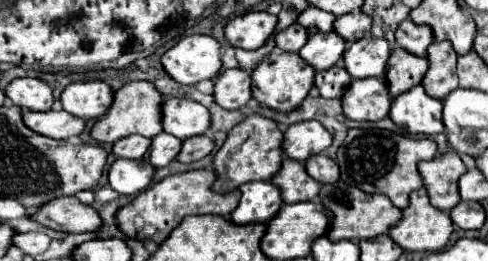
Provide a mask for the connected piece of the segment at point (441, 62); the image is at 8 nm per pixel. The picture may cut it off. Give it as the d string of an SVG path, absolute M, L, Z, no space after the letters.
M432 42L428 46L430 68L422 80L422 86L428 92L428 96L444 100L452 90L458 88L456 58L458 54L448 42Z

